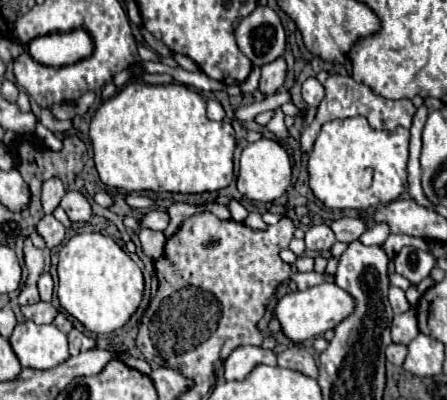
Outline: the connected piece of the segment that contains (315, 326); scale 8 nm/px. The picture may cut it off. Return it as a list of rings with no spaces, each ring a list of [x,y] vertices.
[[[323,283],[317,287],[311,287],[307,291],[291,291],[283,295],[275,305],[275,317],[281,323],[281,331],[285,337],[289,337],[293,343],[303,343],[307,339],[323,335],[327,329],[333,329],[337,323],[341,323],[347,315],[353,313],[353,299],[349,293],[345,293],[335,283]]]

